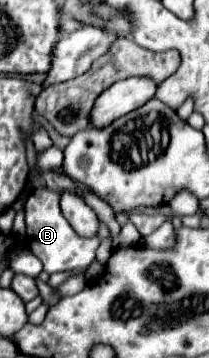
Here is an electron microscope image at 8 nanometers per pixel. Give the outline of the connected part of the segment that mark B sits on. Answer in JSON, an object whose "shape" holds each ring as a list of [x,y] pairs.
{"shape":[[[37,189],[31,191],[25,201],[25,221],[27,221],[27,247],[33,255],[37,255],[43,263],[43,269],[47,273],[57,271],[71,271],[77,267],[89,267],[95,261],[95,251],[101,243],[99,237],[85,239],[79,237],[73,227],[67,223],[67,219],[61,213],[59,207],[61,195],[49,189]]]}

